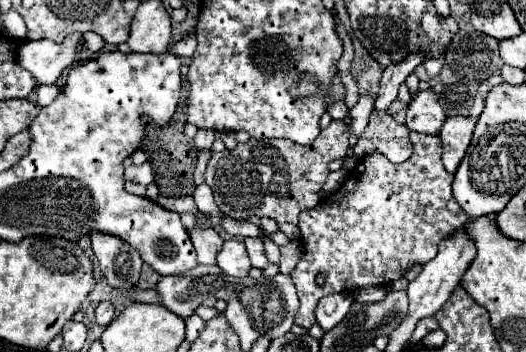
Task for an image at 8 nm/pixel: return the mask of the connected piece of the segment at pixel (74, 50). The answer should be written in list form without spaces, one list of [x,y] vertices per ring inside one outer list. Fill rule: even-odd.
[[[72,32],[64,38],[62,44],[52,40],[34,40],[20,44],[20,66],[32,72],[38,84],[56,84],[64,68],[74,62],[92,60],[98,50],[104,48],[104,42],[90,44],[86,34]]]

